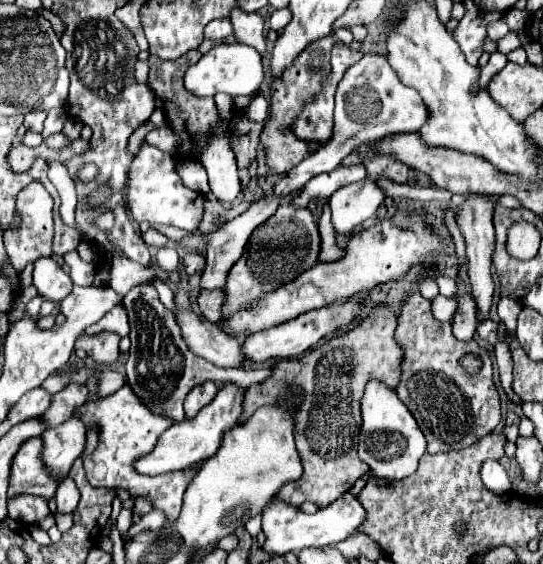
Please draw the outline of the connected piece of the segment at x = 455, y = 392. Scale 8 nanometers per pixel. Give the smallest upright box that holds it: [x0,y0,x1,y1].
[395,294,501,454]

